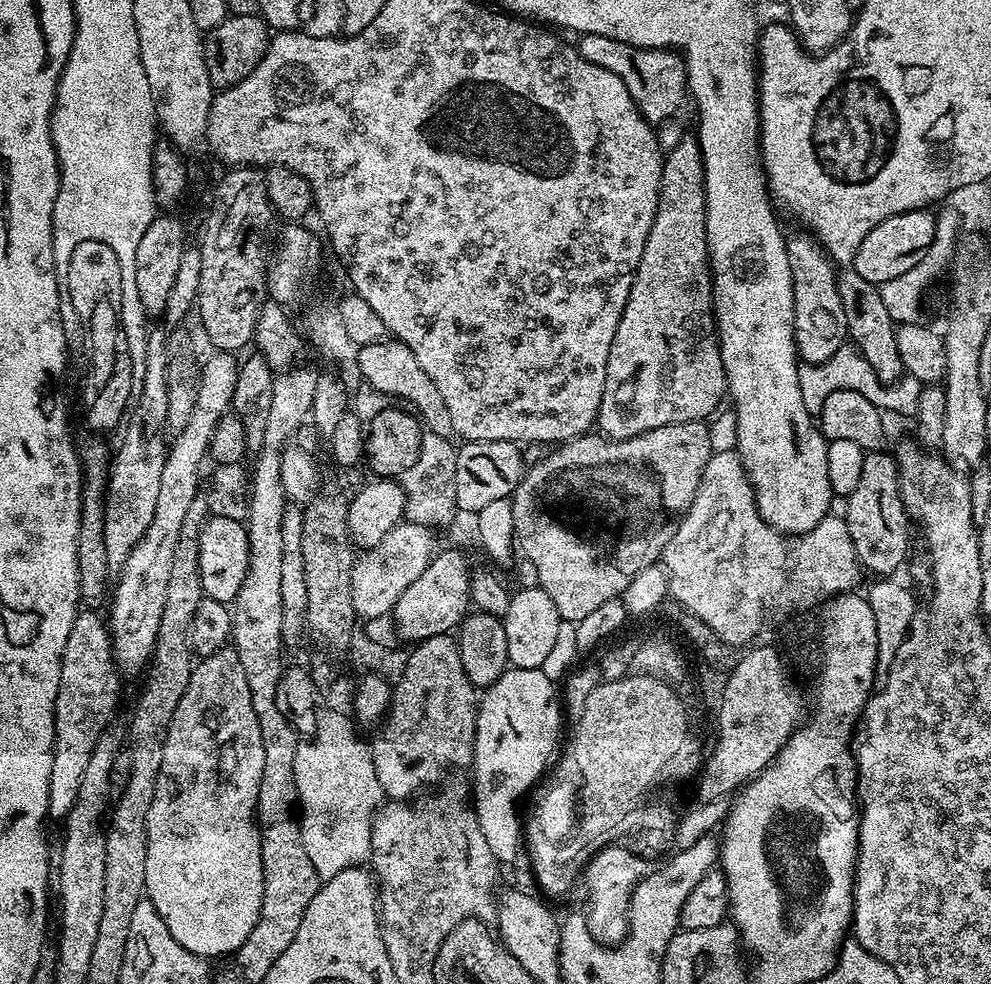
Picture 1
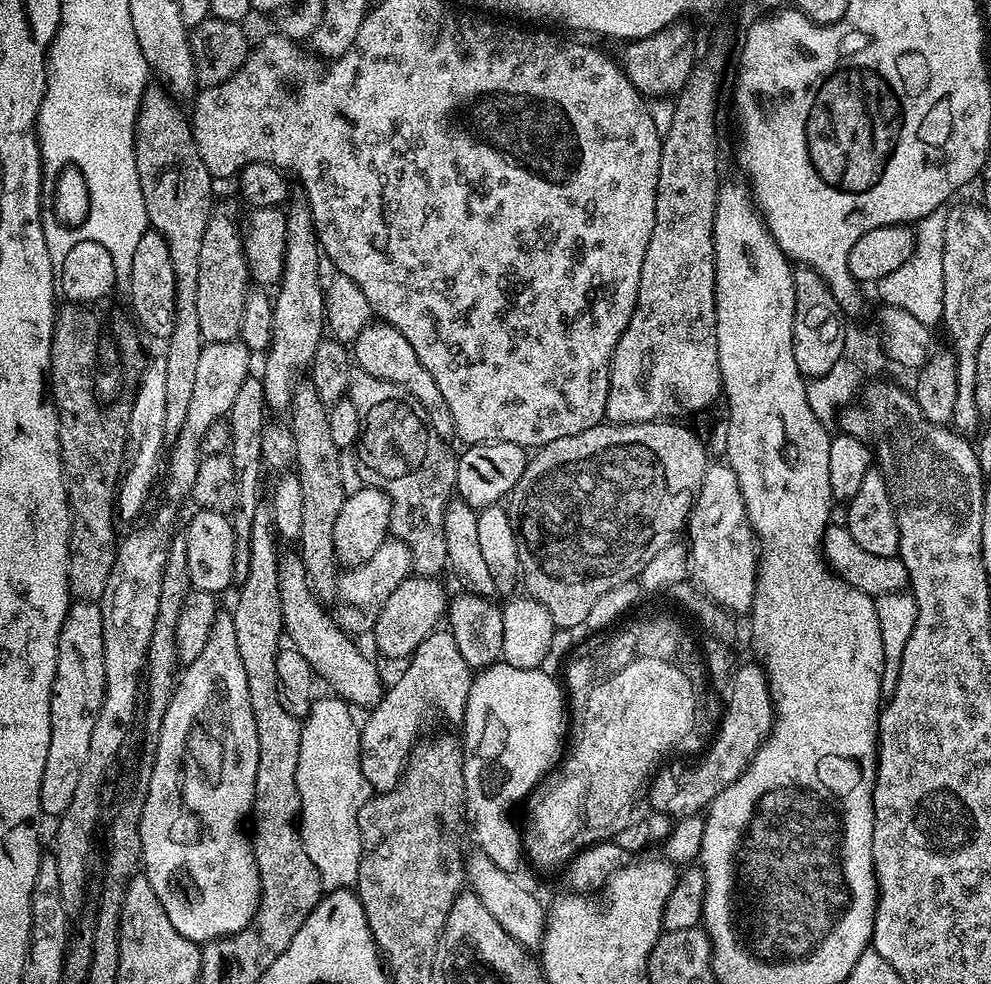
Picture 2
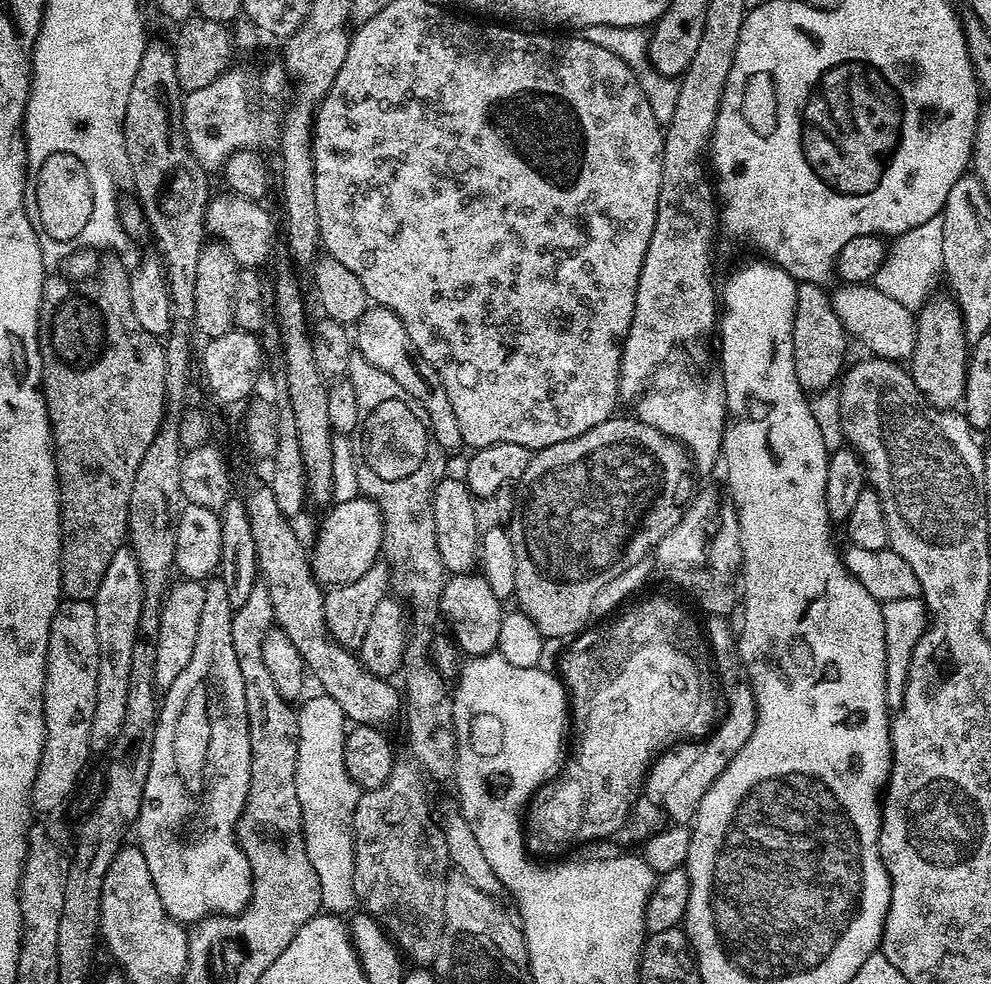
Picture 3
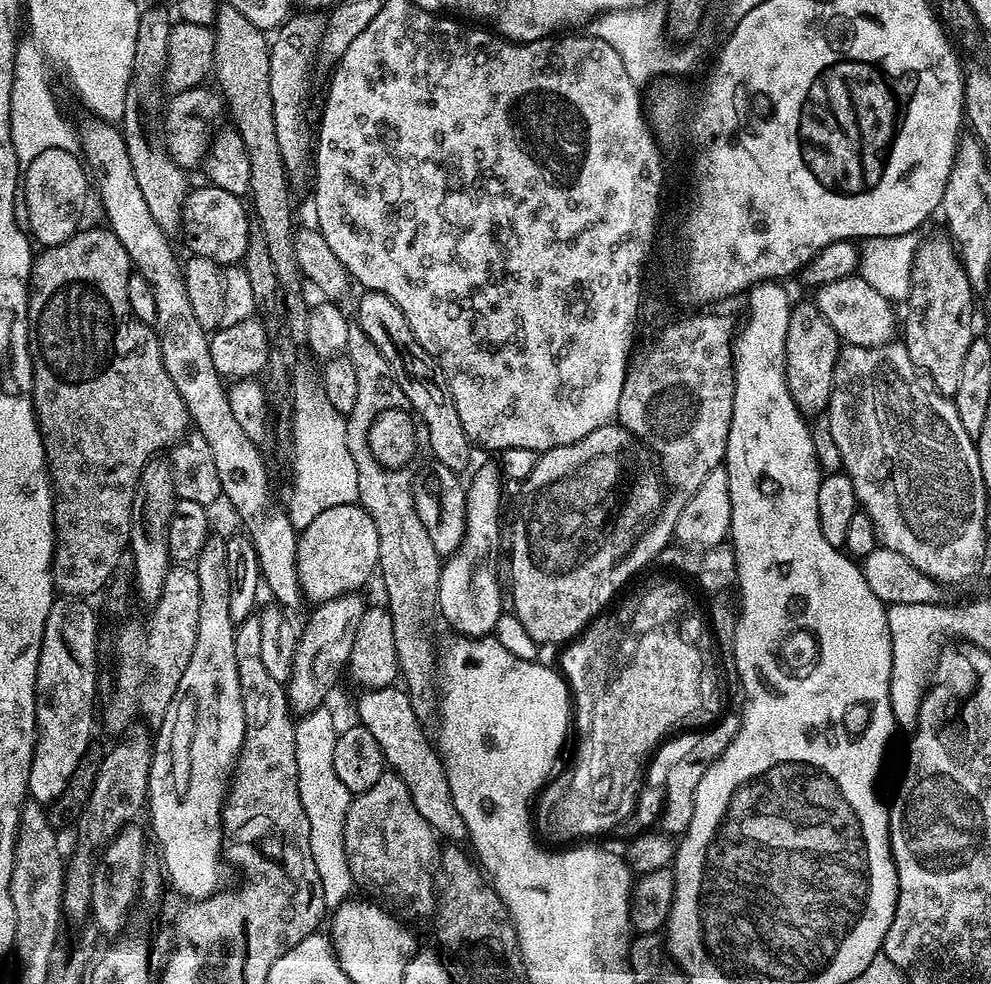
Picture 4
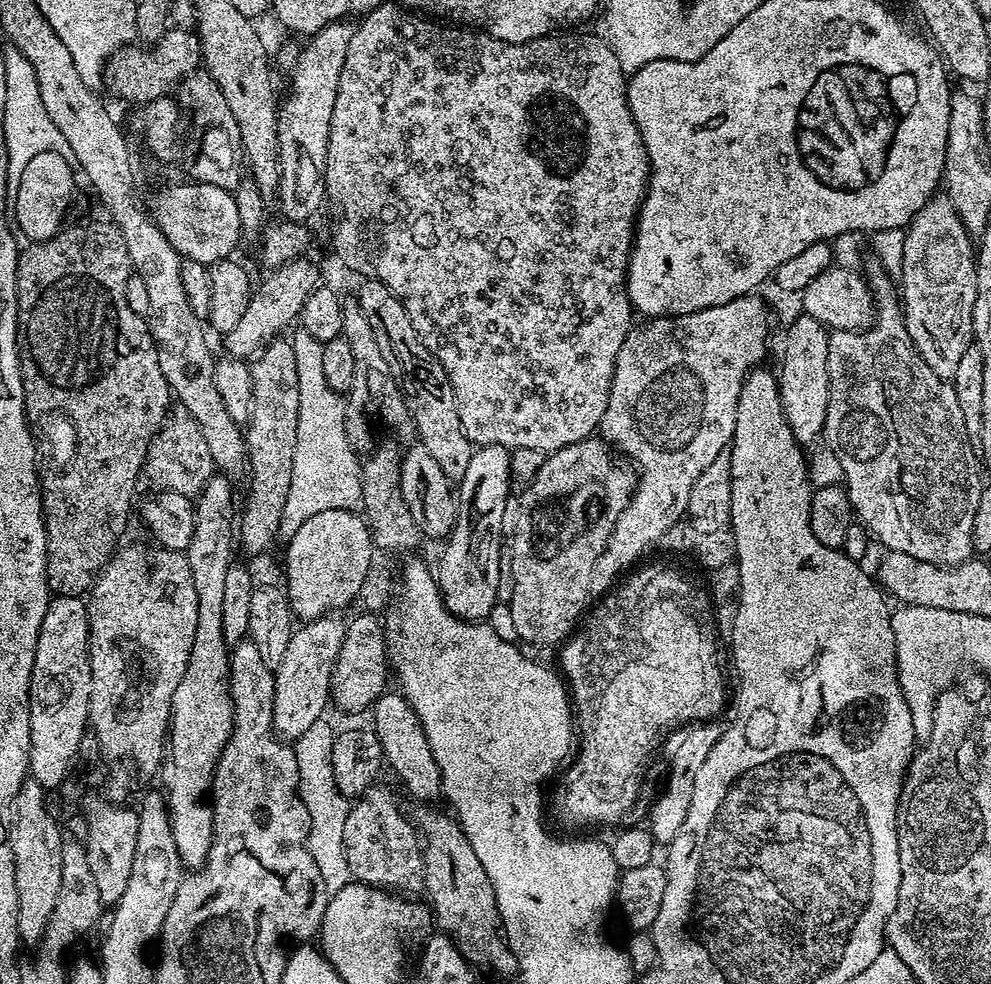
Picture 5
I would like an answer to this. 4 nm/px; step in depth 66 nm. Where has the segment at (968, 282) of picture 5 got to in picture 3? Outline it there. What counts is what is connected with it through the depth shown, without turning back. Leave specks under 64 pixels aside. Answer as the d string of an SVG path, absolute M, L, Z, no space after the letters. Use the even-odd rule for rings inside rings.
M936 296L920 307L916 314L915 350L908 369L919 392L940 411L957 409L963 403L969 348L960 308L955 300Z

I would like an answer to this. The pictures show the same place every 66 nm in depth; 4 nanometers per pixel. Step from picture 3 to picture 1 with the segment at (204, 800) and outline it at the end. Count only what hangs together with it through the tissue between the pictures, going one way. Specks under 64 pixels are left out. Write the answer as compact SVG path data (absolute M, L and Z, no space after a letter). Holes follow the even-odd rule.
M235 647L219 648L214 655L203 657L192 669L190 686L186 686L186 694L182 694L182 702L178 702L178 710L174 712L174 718L168 727L166 746L162 750L162 770L158 774L158 786L154 790L154 802L150 802L150 814L146 814L146 899L158 910L158 914L162 914L162 922L166 922L166 930L174 934L178 946L190 950L190 954L195 956L231 957L240 949L242 942L250 938L250 930L254 930L260 917L264 897L264 871L260 849L260 826L256 822L256 803L258 786L262 786L262 766L266 766L262 729L258 726L258 714L254 714L254 702L250 702L250 686L246 686L246 673L242 670L242 662L238 662Z

